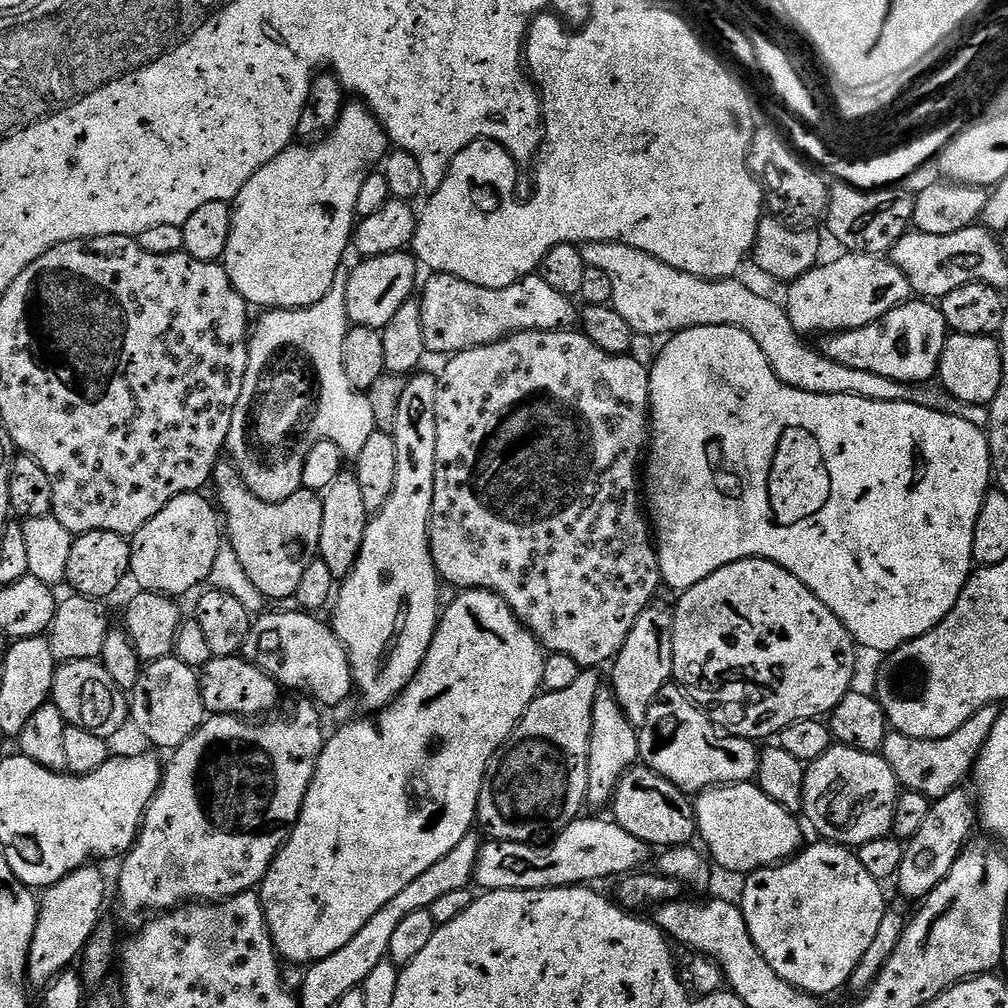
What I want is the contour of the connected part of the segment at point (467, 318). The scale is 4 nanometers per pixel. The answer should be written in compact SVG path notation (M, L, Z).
M445 272L427 277L419 293L422 314L422 334L426 334L429 353L465 352L467 348L477 348L498 342L519 332L555 332L563 329L572 319L577 319L578 308L571 299L548 285L538 274L527 276L505 288L483 288L474 286L462 278L454 278Z

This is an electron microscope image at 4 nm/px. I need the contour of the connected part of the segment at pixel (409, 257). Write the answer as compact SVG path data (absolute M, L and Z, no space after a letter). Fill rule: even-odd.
M405 250L370 256L359 262L361 264L356 269L353 267L349 271L346 282L346 314L349 325L383 330L390 322L390 318L394 318L394 313L407 300L413 299L418 288L418 280L416 284L418 261L411 251Z

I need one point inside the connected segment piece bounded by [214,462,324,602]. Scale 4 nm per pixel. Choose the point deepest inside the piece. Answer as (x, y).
(275, 542)

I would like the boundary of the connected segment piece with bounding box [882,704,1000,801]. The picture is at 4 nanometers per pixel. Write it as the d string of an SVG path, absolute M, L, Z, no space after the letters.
M988 704L978 714L974 714L954 734L937 740L910 738L906 734L892 730L884 739L882 755L885 762L894 770L901 789L922 794L930 801L940 800L955 788L961 787L969 779L976 766L976 759L986 746L986 738L990 738L990 730L994 730L994 722L998 722L1000 708Z

